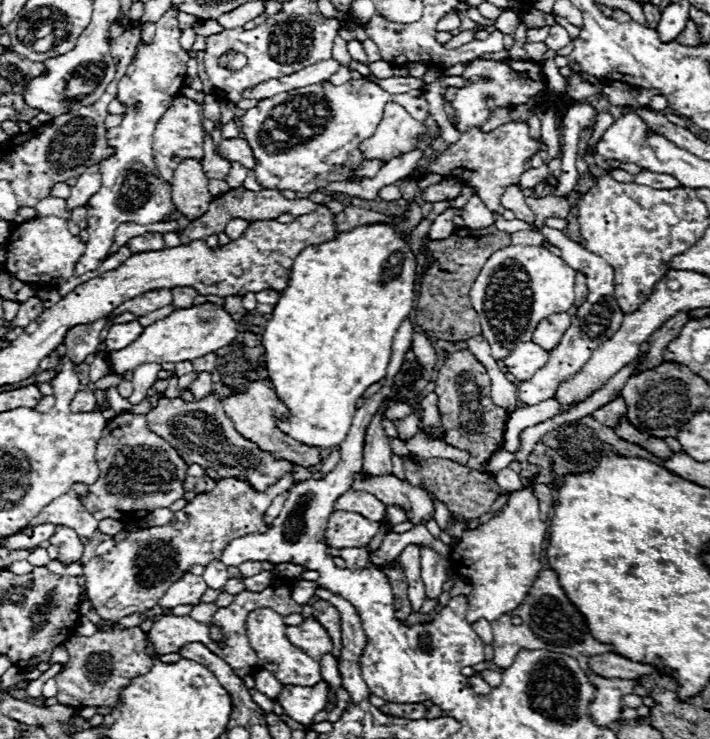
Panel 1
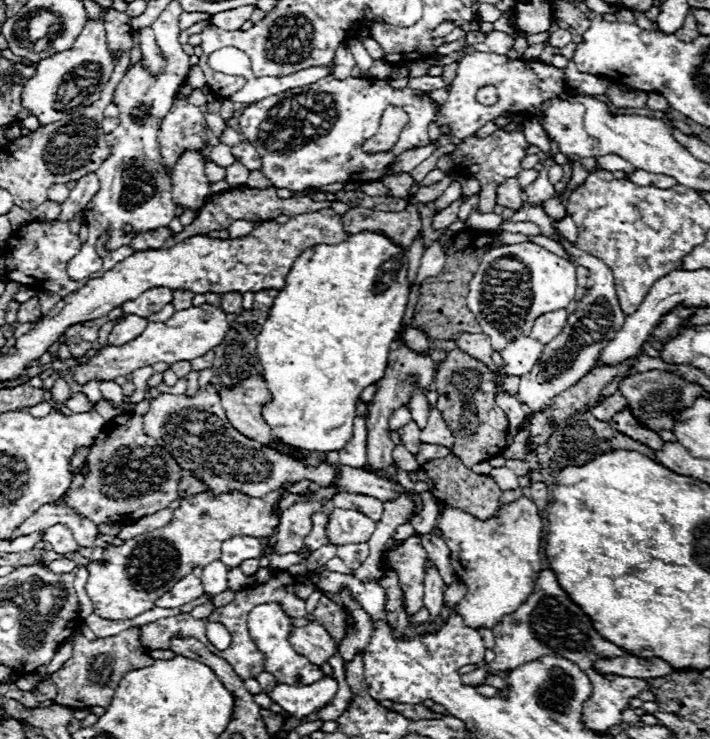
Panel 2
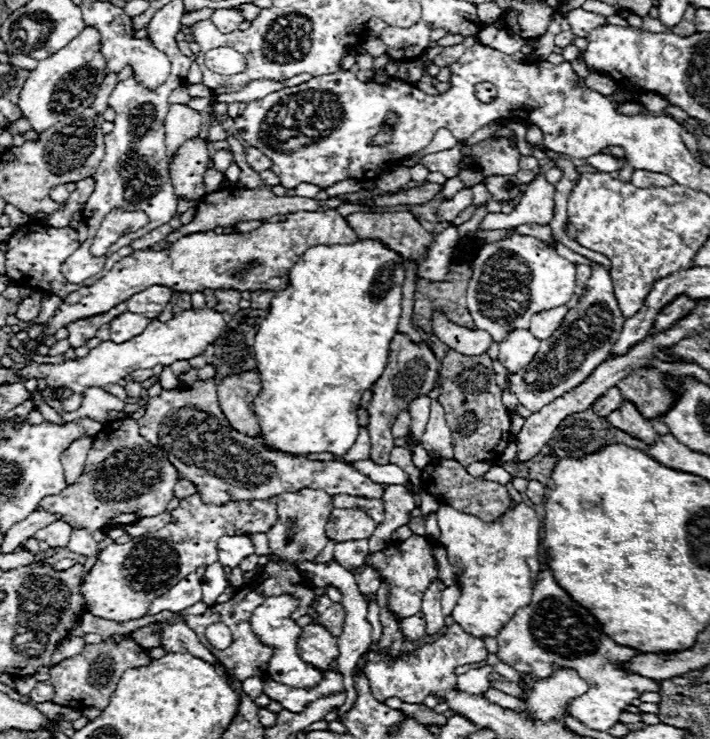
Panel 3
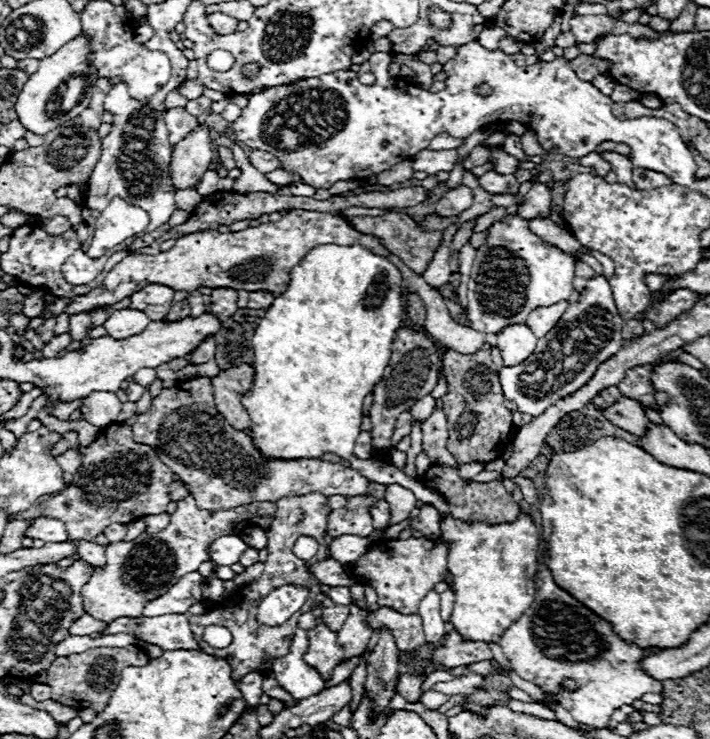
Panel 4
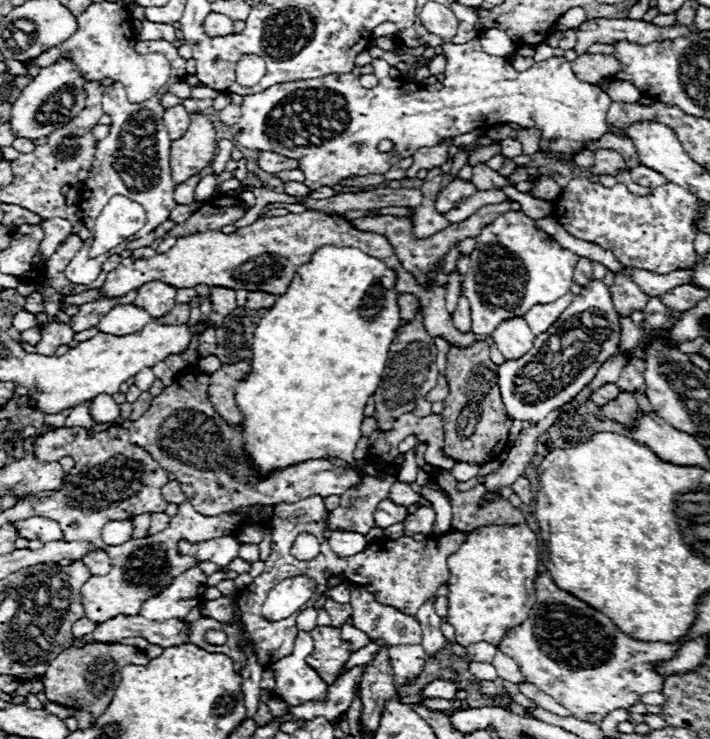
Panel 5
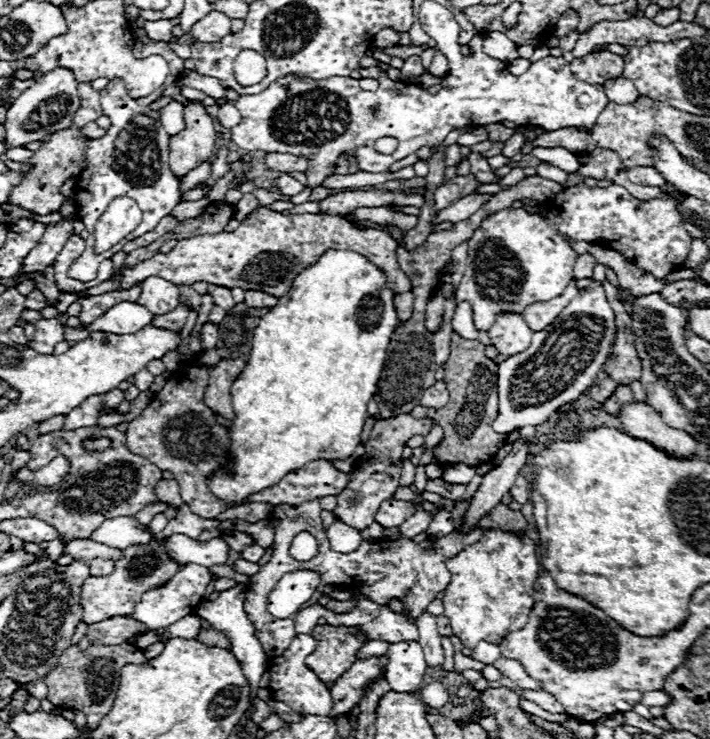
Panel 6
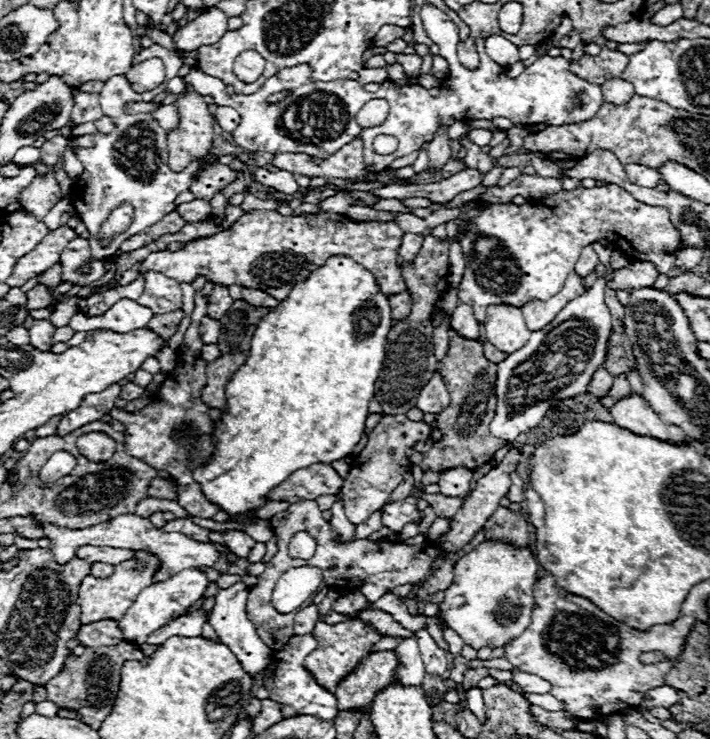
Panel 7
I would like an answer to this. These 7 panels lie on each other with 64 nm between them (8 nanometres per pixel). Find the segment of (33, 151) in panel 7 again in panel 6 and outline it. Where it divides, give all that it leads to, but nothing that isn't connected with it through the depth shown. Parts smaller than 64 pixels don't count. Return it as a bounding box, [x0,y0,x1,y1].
[6,148,34,162]

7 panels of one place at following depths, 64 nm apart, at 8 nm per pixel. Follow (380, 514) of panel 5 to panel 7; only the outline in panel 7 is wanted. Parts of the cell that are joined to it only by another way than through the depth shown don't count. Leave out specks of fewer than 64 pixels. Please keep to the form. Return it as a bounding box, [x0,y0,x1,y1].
[382,496,422,532]

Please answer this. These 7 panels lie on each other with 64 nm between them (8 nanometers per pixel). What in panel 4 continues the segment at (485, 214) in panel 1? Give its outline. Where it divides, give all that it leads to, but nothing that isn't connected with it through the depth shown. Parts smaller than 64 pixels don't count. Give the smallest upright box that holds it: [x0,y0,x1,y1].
[518,184,552,220]

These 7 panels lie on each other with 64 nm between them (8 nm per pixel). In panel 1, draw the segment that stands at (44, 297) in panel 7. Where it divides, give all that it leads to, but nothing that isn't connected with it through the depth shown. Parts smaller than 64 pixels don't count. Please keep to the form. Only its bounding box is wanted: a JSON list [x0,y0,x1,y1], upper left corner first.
[10,298,44,326]

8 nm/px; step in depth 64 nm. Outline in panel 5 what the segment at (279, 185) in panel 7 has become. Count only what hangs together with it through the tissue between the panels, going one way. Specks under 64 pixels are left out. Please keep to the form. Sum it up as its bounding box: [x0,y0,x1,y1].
[284,182,310,196]

